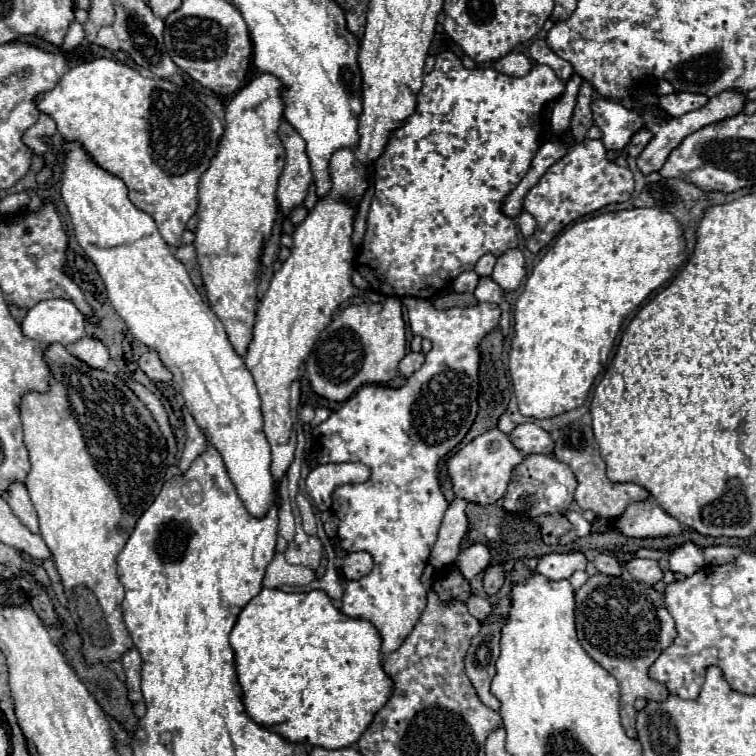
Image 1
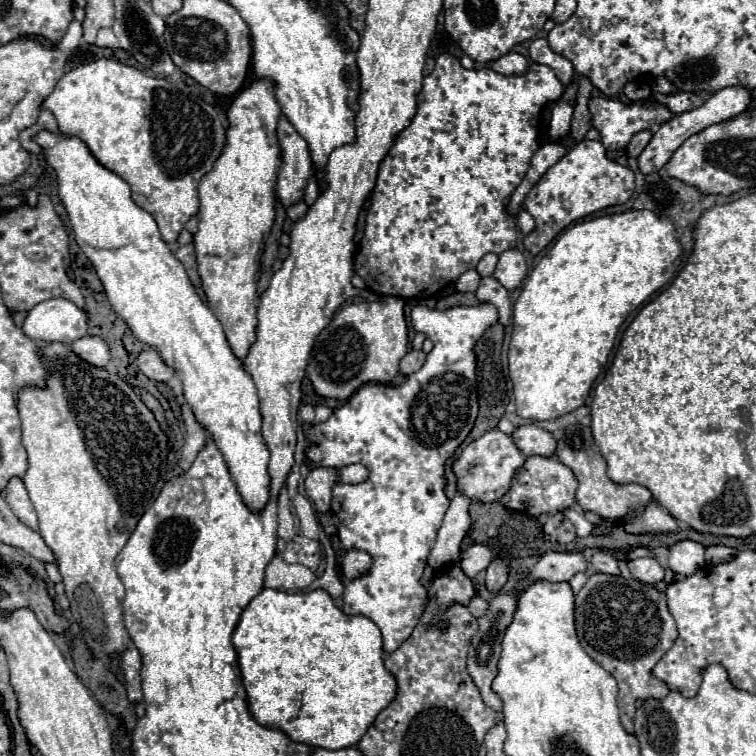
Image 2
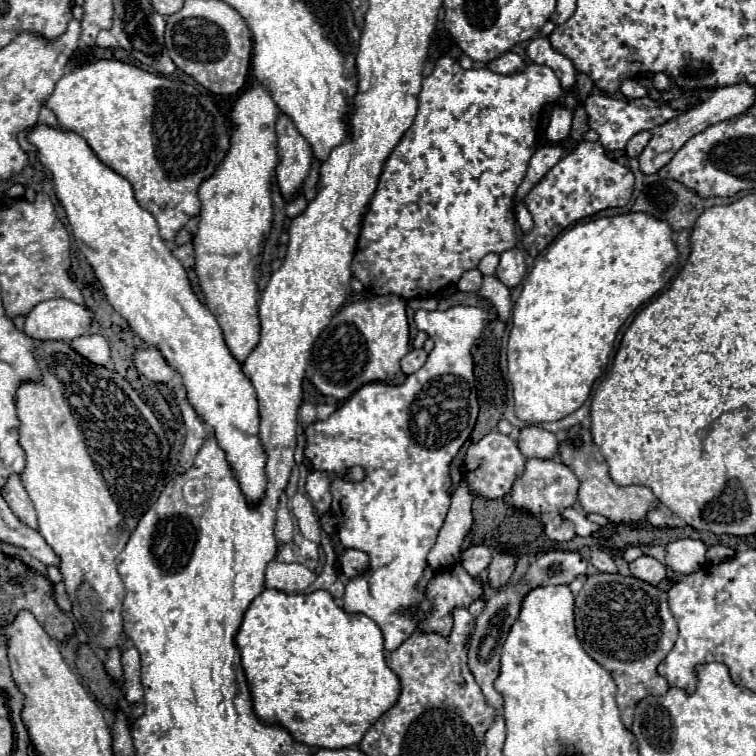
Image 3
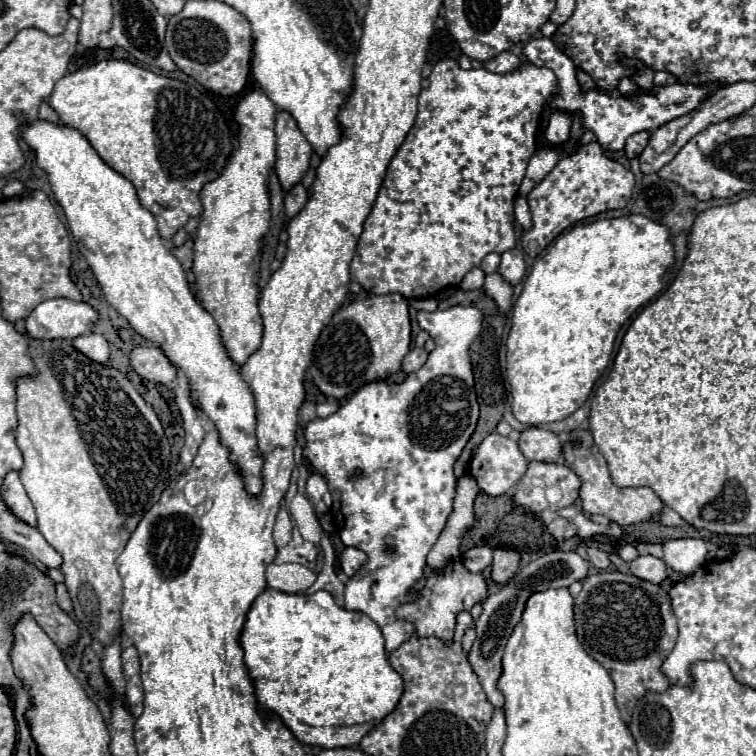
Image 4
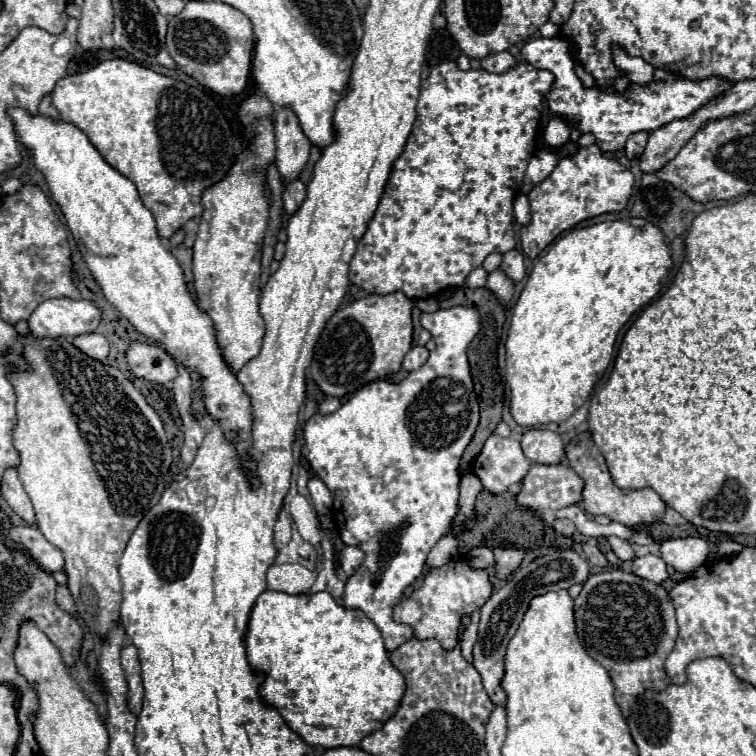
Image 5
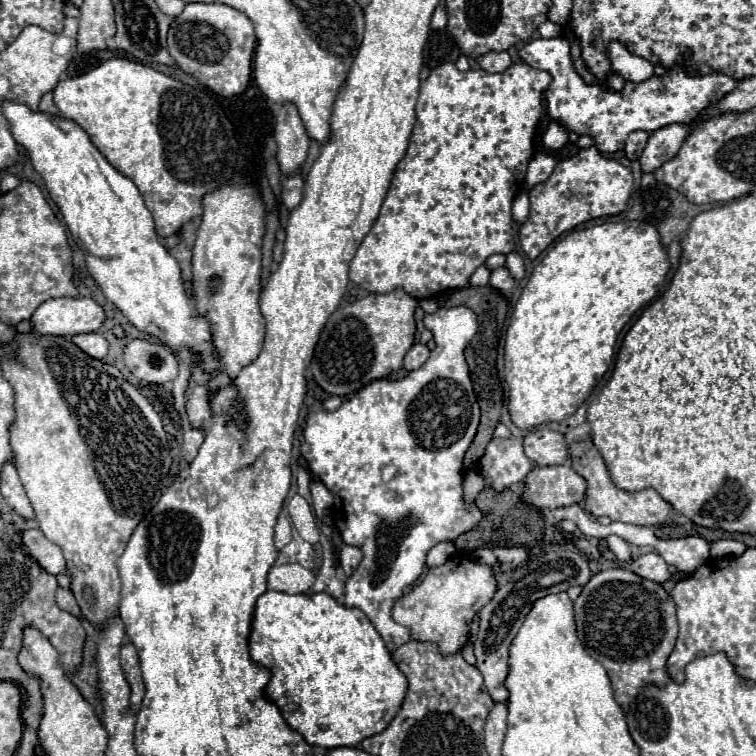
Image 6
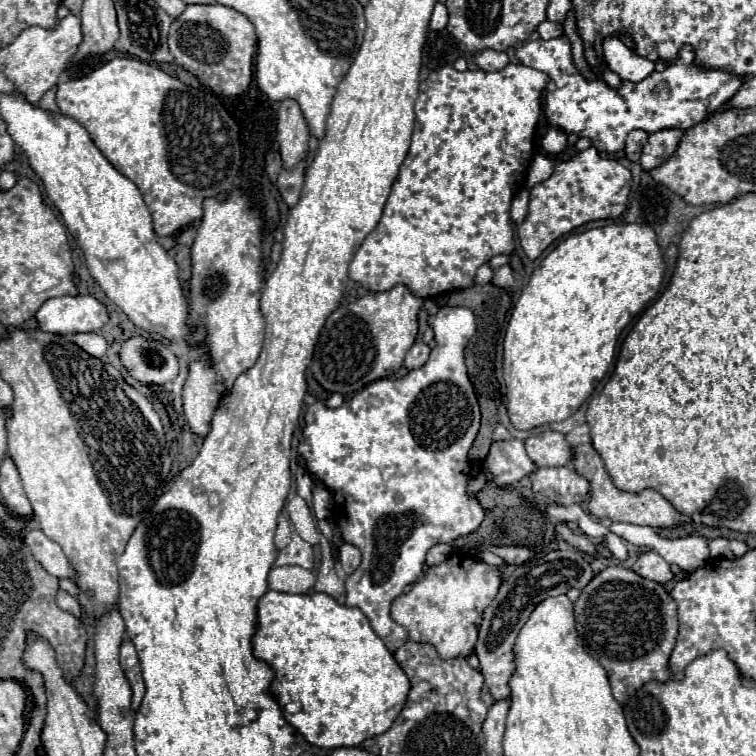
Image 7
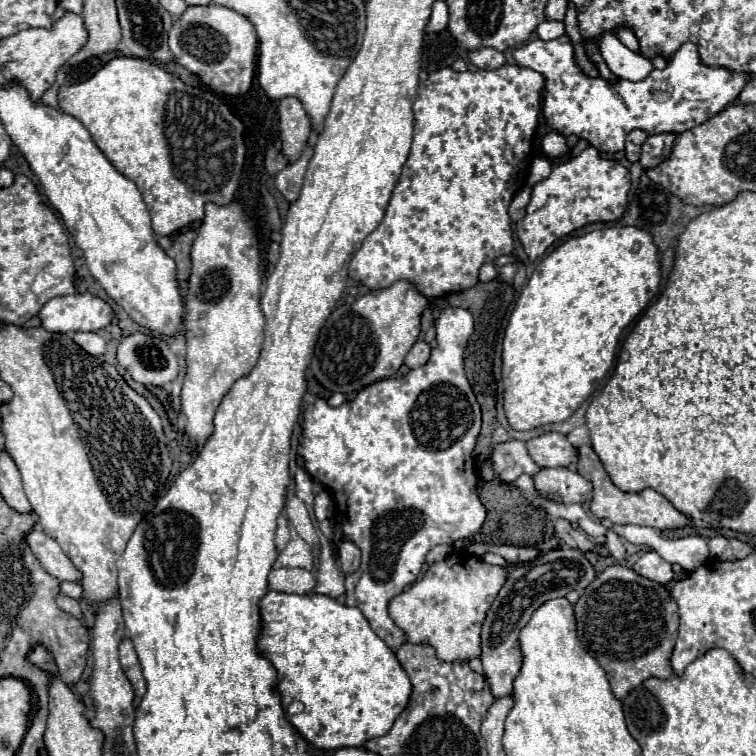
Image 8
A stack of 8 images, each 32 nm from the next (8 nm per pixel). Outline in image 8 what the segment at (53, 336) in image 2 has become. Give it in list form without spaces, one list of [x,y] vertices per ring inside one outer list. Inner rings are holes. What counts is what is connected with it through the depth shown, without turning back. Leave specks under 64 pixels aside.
[[[94,294],[58,296],[38,312],[40,326],[48,332],[98,332],[112,320],[112,308]]]

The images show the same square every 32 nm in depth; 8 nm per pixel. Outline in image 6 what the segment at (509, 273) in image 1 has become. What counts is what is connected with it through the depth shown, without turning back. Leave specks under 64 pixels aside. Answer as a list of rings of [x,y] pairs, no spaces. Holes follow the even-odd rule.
[[[518,252],[506,254],[506,264],[504,264],[504,268],[508,268],[508,272],[510,272],[512,278],[516,278],[516,280],[524,278],[524,262],[522,262],[522,256],[520,256]]]

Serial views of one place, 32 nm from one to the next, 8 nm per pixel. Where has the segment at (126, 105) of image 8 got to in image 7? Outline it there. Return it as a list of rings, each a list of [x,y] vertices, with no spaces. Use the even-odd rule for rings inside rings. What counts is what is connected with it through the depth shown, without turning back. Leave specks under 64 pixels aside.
[[[112,58],[84,78],[58,84],[56,104],[64,116],[80,122],[108,162],[138,186],[154,216],[158,236],[172,236],[202,218],[202,200],[222,190],[232,190],[236,184],[242,164],[240,128],[236,120],[212,92],[186,86],[146,62],[136,58]]]

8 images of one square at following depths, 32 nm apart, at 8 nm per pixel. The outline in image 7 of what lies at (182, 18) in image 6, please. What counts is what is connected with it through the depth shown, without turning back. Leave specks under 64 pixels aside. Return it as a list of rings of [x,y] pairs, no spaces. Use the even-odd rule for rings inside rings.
[[[188,4],[170,26],[168,46],[178,66],[220,96],[244,94],[252,82],[256,32],[252,22],[234,8],[222,4]]]

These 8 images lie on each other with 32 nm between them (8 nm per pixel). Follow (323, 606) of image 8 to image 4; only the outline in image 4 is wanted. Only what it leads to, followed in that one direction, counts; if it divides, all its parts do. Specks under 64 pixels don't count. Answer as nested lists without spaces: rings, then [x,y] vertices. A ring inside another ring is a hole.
[[[266,588],[246,614],[240,646],[244,650],[246,670],[254,682],[258,710],[268,716],[278,716],[300,742],[310,746],[358,746],[360,740],[396,708],[404,690],[400,674],[388,664],[380,628],[366,614],[336,606],[334,598],[324,590],[314,594],[286,594]]]

